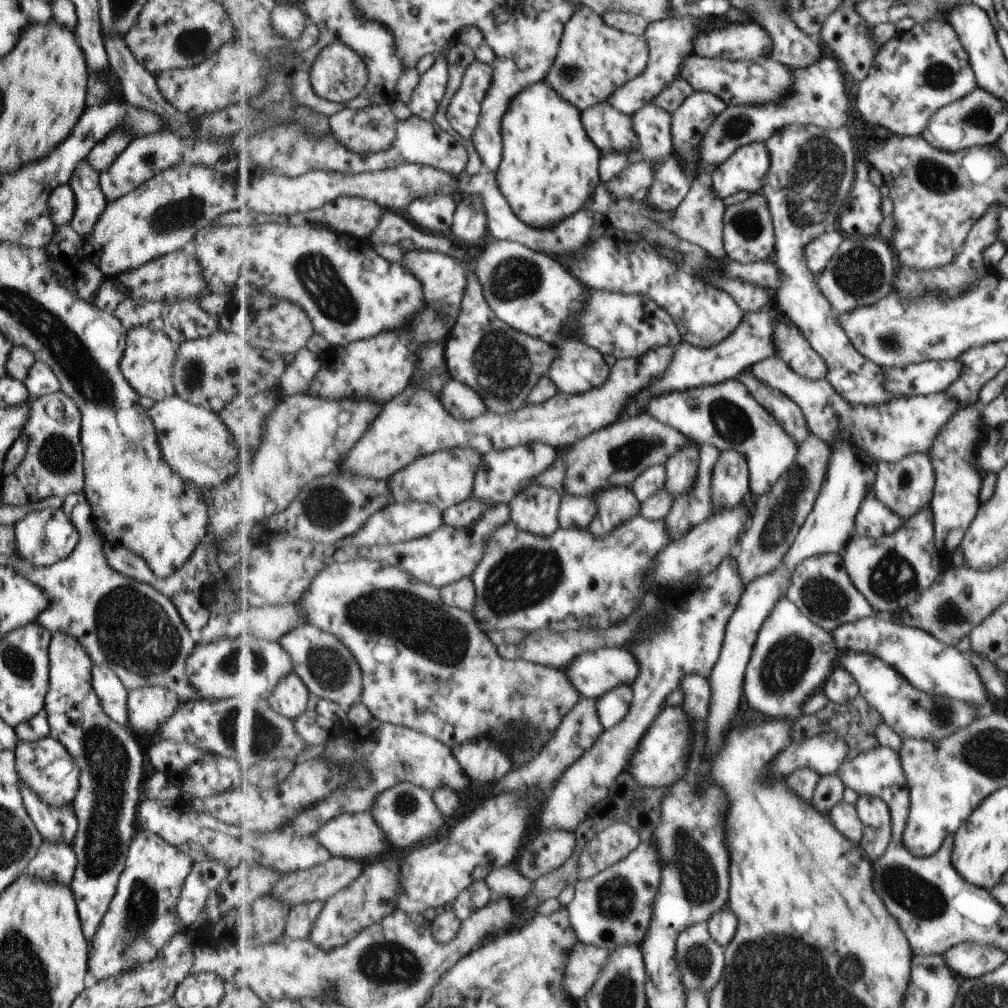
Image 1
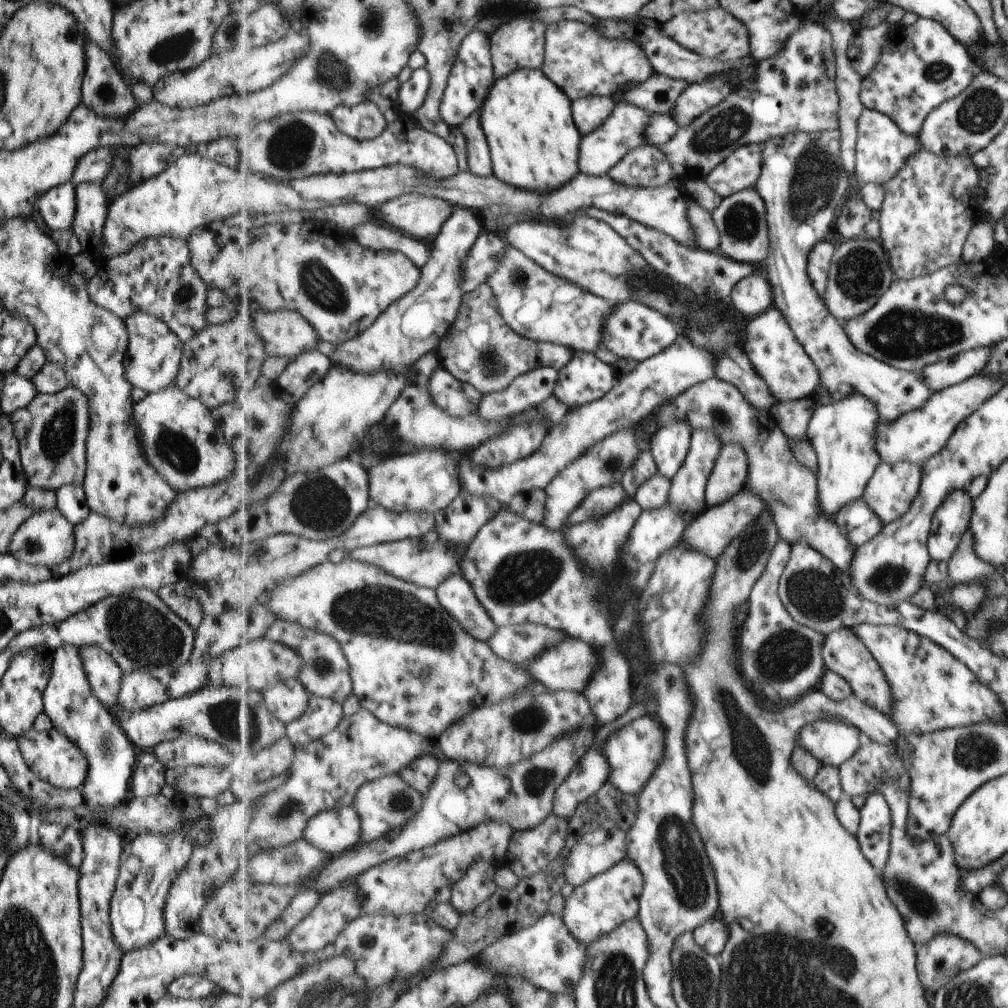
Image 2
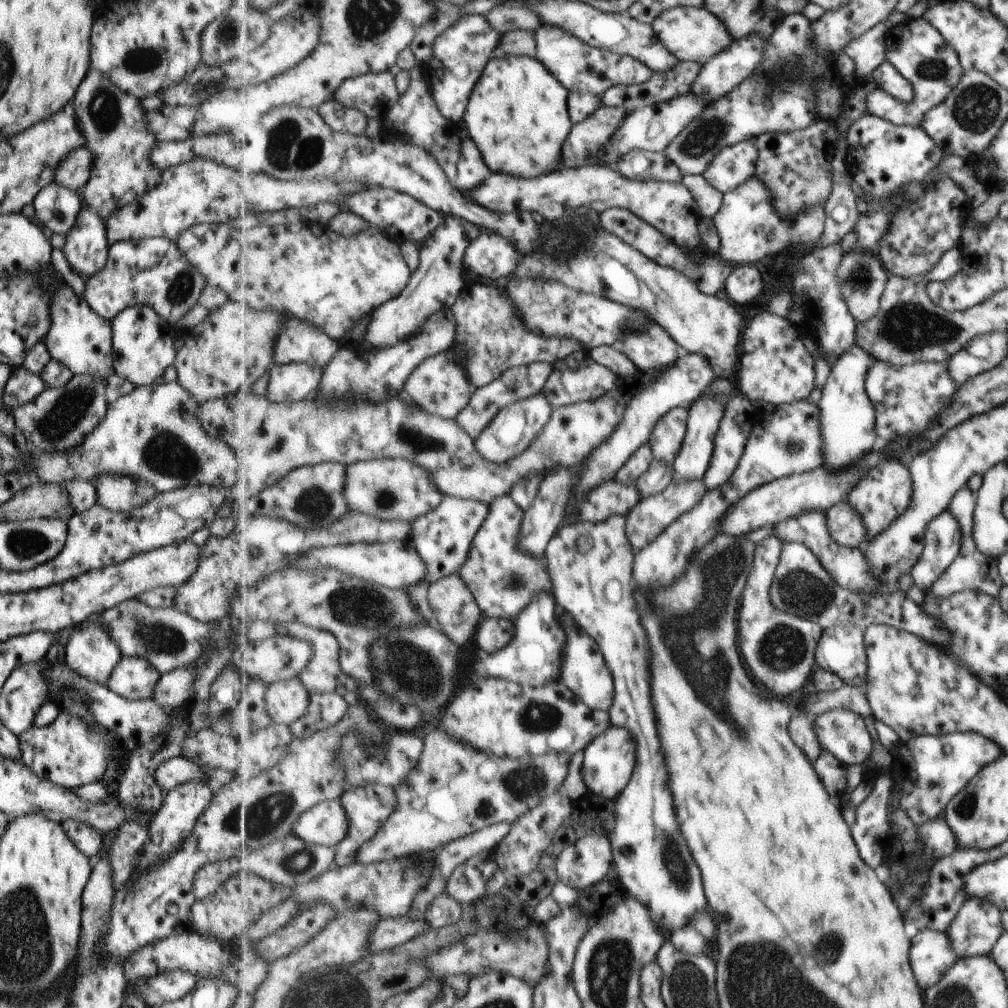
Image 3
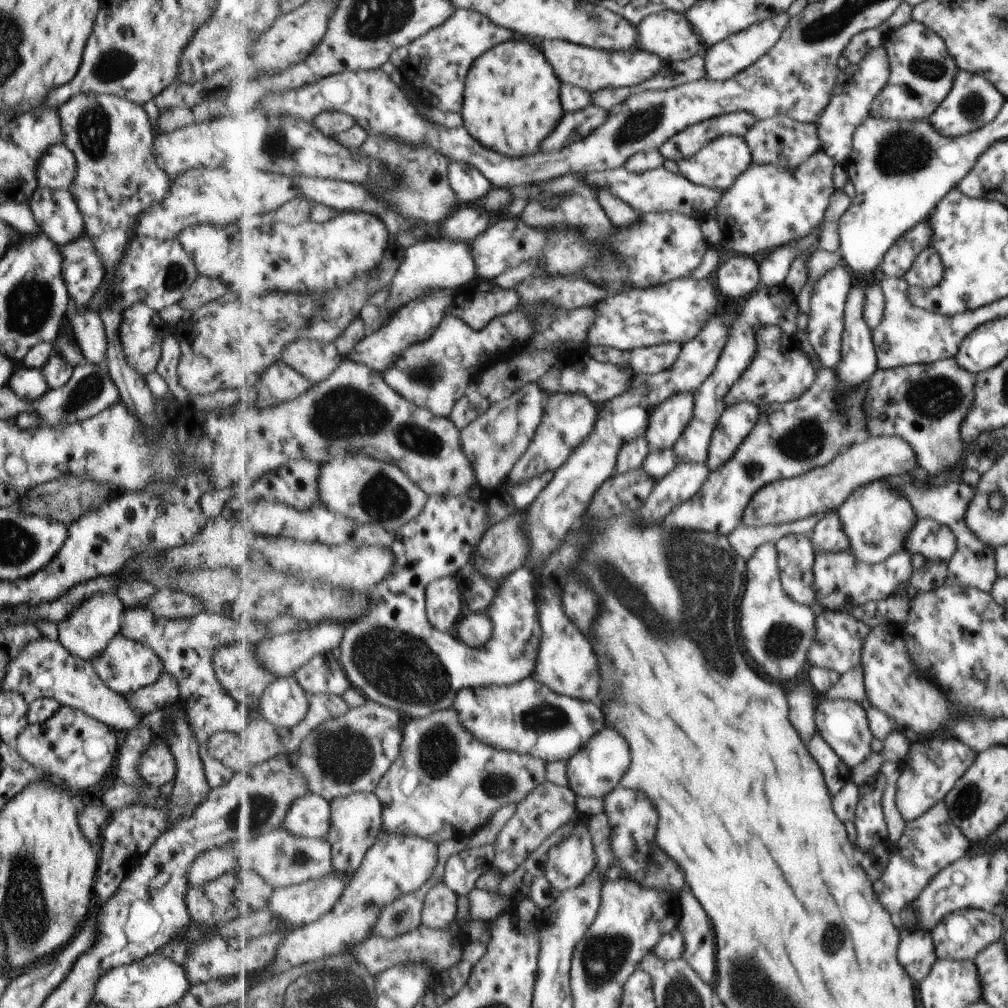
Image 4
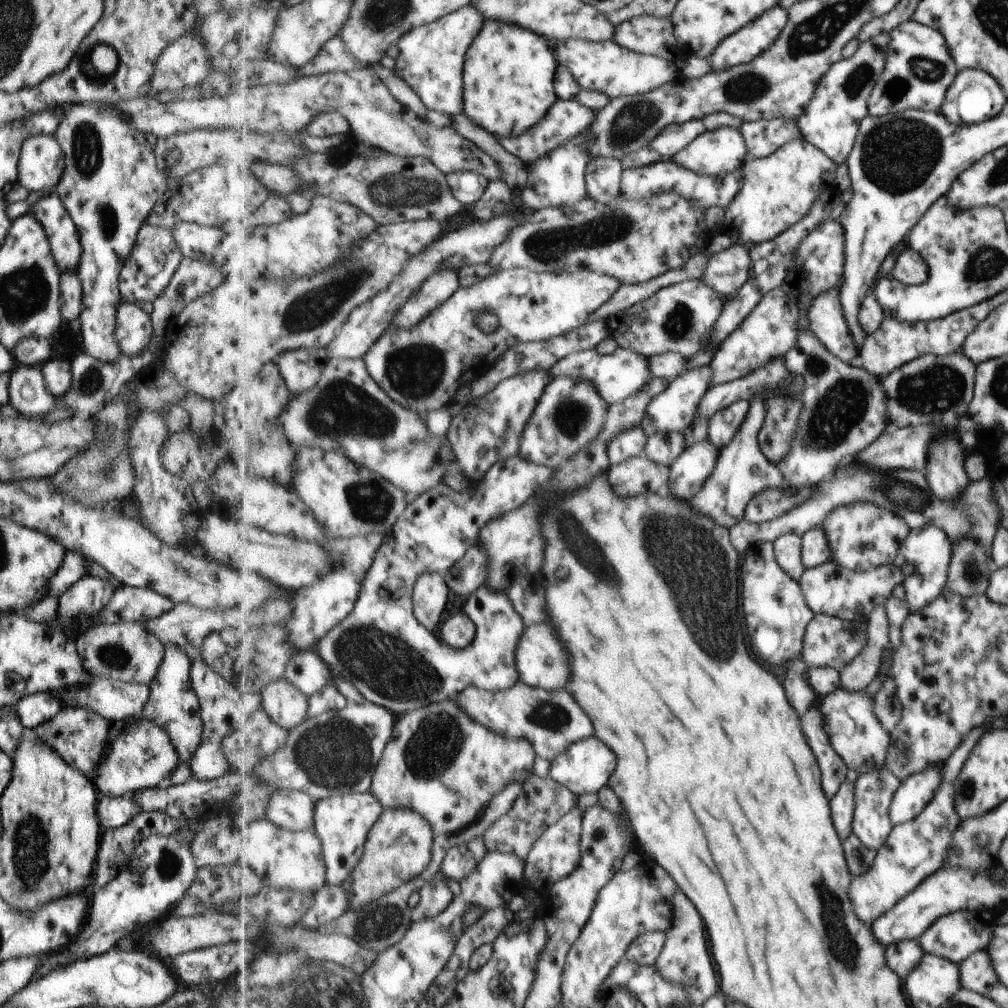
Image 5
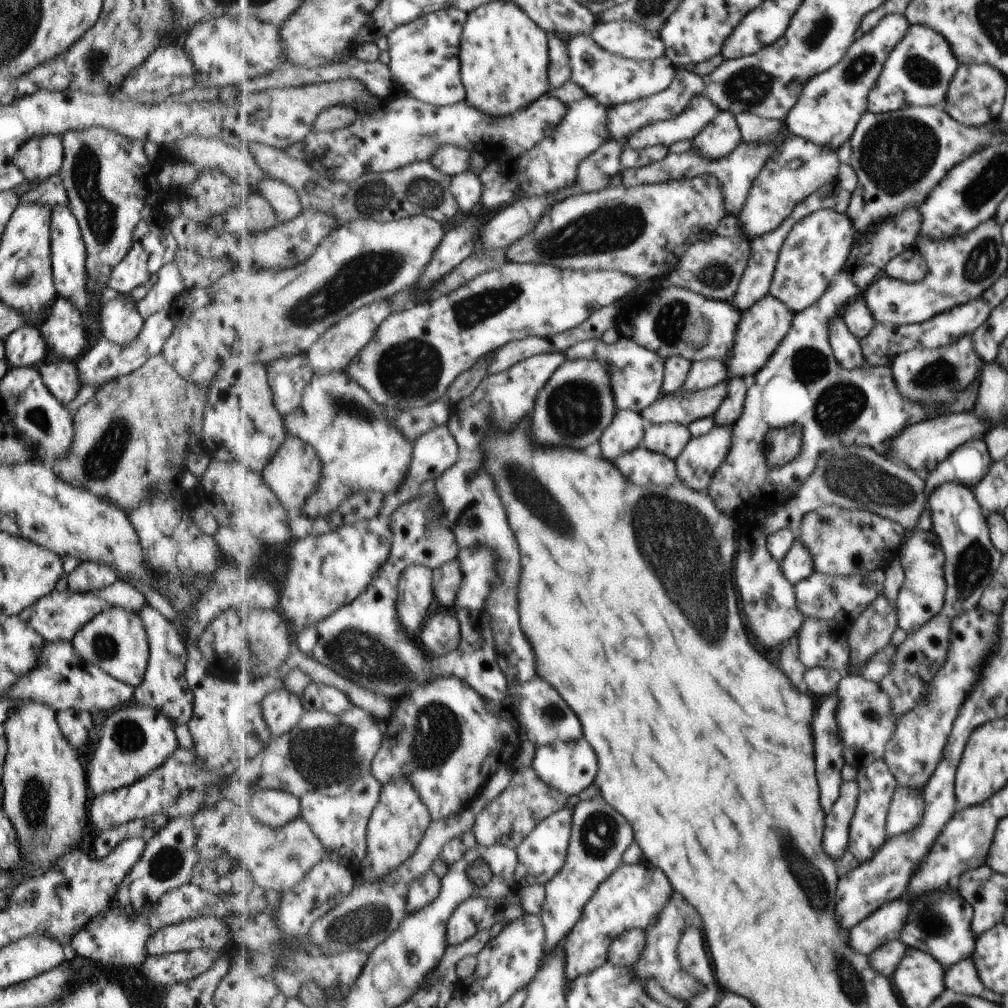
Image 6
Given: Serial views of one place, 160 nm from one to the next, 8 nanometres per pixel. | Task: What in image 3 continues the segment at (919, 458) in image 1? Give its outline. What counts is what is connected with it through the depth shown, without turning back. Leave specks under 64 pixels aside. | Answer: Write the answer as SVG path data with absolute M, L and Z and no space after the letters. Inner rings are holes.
M903 460L881 461L866 472L847 498L863 517L868 528L868 542L871 542L901 517L909 504L913 502L913 480L907 465Z

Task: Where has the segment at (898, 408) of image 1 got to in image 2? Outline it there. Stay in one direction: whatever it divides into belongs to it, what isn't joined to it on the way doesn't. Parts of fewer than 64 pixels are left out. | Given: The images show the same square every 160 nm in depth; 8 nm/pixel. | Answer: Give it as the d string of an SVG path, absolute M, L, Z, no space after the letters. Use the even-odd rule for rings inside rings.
M978 373L964 382L945 388L944 390L931 393L930 399L913 412L907 412L899 420L879 423L877 428L877 448L882 463L897 464L897 462L909 461L915 465L921 465L930 460L941 448L946 447L946 441L955 428L958 427L967 416L978 411L979 407L986 402L1003 382L1003 373L995 376L984 376Z

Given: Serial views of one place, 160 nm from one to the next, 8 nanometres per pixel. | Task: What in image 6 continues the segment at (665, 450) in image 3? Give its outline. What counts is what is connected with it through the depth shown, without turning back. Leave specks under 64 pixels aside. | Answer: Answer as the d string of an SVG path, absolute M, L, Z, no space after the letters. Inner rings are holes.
M717 359L693 361L686 383L680 390L697 392L729 380L727 364Z

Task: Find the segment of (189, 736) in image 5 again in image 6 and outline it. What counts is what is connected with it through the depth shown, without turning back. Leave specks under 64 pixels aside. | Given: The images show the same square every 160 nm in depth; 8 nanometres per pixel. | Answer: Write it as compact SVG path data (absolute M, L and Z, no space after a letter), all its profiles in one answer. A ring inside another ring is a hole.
M147 604L140 608L137 615L140 616L146 632L149 656L141 682L134 688L133 700L137 705L162 712L171 720L174 728L185 725L192 715L194 696L184 680L186 650L179 630Z

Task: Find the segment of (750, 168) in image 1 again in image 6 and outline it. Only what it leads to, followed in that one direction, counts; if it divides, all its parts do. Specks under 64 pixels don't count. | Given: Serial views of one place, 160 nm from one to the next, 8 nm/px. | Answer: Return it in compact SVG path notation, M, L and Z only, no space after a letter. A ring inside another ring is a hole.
M720 111L718 118L692 140L691 148L714 161L725 159L743 141L737 116L729 111Z

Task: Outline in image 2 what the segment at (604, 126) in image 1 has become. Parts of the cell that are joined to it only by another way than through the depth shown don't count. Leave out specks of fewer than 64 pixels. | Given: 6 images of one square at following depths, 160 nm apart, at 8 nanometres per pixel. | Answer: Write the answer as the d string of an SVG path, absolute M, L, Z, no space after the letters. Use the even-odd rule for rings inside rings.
M591 96L571 103L572 116L582 135L591 134L605 125L605 120L613 114L617 104L615 98Z

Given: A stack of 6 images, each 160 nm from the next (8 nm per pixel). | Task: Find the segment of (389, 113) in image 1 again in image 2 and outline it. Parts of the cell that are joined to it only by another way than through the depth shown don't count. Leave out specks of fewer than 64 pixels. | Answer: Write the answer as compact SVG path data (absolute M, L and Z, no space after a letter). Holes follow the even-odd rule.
M369 101L356 106L340 105L330 116L341 132L356 140L371 141L381 136L390 124L379 106Z

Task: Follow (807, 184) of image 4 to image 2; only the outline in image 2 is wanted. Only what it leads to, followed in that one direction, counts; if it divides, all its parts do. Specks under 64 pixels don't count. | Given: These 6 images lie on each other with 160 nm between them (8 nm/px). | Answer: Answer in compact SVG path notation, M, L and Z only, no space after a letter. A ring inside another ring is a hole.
M755 187L747 188L735 195L725 197L723 202L712 212L714 222L720 232L720 252L732 260L761 264L769 255L769 224L766 216L766 202Z

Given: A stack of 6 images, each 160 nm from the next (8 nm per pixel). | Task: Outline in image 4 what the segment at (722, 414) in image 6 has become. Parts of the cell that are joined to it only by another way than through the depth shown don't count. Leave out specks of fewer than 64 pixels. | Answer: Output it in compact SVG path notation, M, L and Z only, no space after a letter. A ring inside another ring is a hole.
M743 401L727 407L710 444L706 465L711 471L717 471L734 458L738 448L759 422L762 406Z

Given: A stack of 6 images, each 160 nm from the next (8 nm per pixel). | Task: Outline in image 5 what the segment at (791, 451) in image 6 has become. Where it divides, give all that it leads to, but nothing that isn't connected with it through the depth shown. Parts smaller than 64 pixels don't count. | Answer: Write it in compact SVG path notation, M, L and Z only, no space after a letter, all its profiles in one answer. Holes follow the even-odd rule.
M777 357L765 366L754 370L750 375L711 387L702 398L698 414L711 420L715 413L729 408L733 403L740 400L751 401L761 395L767 408L765 409L765 422L759 432L759 446L771 462L778 463L786 457L795 438L802 411L803 391L804 380L787 368L785 357Z

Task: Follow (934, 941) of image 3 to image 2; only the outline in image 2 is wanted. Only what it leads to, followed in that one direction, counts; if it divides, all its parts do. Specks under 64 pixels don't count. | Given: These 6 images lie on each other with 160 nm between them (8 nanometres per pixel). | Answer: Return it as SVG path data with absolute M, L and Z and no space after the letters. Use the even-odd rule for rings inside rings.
M935 934L929 942L919 944L919 972L923 972L923 988L933 993L947 980L963 970L969 970L981 960L970 941L951 934Z

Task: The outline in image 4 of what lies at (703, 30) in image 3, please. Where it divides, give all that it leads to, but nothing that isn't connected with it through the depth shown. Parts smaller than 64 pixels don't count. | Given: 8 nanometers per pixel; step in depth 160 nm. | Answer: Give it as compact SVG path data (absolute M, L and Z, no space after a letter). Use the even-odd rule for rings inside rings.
M668 10L652 14L640 22L637 28L641 48L655 53L669 64L695 55L705 57L707 52L701 35L694 31L685 13Z

